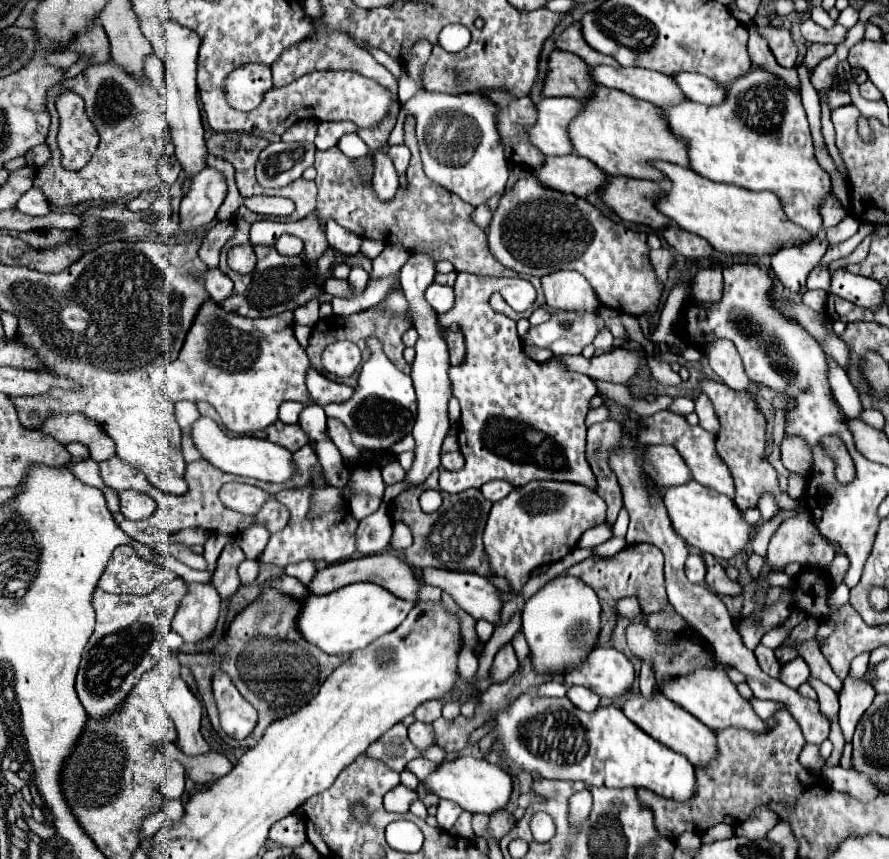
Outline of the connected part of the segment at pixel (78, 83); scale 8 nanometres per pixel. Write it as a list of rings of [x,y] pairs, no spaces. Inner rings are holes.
[[[109,59],[107,65],[91,65],[81,75],[67,79],[65,85],[57,85],[49,91],[47,97],[47,109],[51,113],[51,129],[47,137],[47,145],[51,147],[51,161],[39,167],[35,185],[43,189],[45,197],[49,201],[67,201],[67,205],[77,205],[83,201],[115,201],[131,193],[151,191],[155,187],[161,187],[163,181],[157,173],[157,161],[165,155],[169,141],[165,135],[155,137],[153,141],[145,141],[145,137],[139,131],[139,113],[145,113],[145,107],[159,107],[161,95],[157,89],[153,89],[151,83],[139,81],[139,77],[131,77],[129,73],[123,73],[115,61]],[[61,91],[73,91],[83,97],[85,111],[99,131],[99,145],[91,161],[79,169],[69,171],[61,167],[61,153],[57,147],[57,127],[59,127],[59,113],[55,109],[57,93]],[[165,143],[165,145],[163,145]]]

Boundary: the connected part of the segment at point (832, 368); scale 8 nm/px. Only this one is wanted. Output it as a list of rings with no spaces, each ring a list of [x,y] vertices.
[[[827,357],[829,363],[829,377],[831,377],[831,389],[835,391],[835,399],[841,405],[843,413],[849,419],[861,419],[863,407],[861,407],[861,399],[857,389],[851,385],[847,373],[835,363],[833,357]]]

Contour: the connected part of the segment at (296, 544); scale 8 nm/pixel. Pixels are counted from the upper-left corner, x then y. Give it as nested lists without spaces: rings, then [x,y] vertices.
[[[319,477],[319,481],[311,481],[311,485],[307,489],[291,489],[291,491],[283,491],[277,493],[275,499],[283,505],[287,505],[291,519],[287,523],[287,527],[283,531],[279,531],[277,535],[271,535],[263,555],[259,557],[261,563],[273,563],[279,567],[291,565],[291,563],[299,563],[305,559],[313,559],[313,561],[327,561],[337,563],[341,559],[349,559],[355,553],[355,529],[357,529],[357,519],[349,515],[349,511],[345,507],[321,515],[321,517],[309,517],[309,497],[311,491],[319,485],[325,485],[325,479]]]

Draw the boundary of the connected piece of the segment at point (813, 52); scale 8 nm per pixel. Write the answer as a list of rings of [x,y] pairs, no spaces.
[[[813,43],[805,55],[805,63],[809,69],[813,69],[817,63],[821,63],[825,57],[833,55],[833,45],[821,45],[821,43]]]

